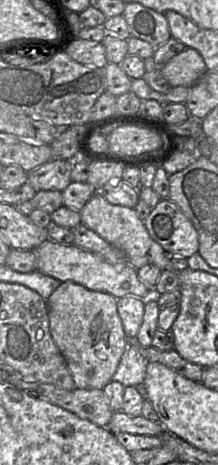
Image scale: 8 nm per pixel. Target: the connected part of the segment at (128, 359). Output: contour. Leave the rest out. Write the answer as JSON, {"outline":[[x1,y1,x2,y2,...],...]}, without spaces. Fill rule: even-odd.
{"outline":[[129,341,113,380,125,387,142,384,146,377,148,363,142,355,141,346,136,341]]}

